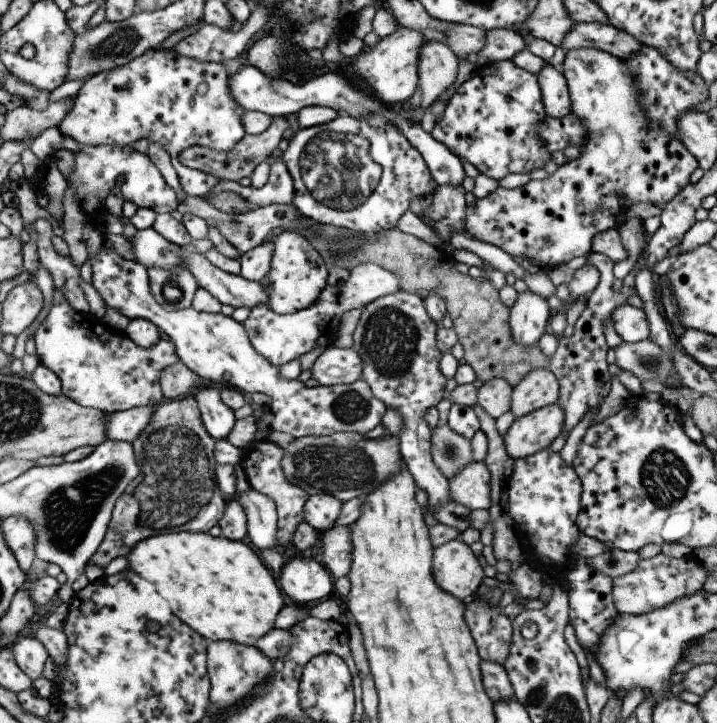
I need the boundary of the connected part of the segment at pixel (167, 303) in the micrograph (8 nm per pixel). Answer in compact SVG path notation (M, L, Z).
M176 266L170 270L149 268L147 272L152 296L164 310L176 312L191 306L199 284L188 269Z

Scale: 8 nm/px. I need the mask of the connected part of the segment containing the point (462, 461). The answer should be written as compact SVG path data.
M448 424L432 429L430 454L446 480L458 474L464 466L474 463L471 440L451 430Z

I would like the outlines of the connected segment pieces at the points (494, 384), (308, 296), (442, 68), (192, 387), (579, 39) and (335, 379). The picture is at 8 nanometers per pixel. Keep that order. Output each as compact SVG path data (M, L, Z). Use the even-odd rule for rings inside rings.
M506 376L492 378L478 384L477 402L484 408L486 414L497 419L511 411L513 387L506 382Z
M283 231L274 239L274 254L267 274L268 306L279 315L294 314L310 308L328 285L328 269L316 248L301 234Z
M426 40L418 54L418 78L422 90L421 106L408 113L414 124L420 124L425 110L435 103L456 80L459 58L446 44Z
M176 362L169 368L164 368L160 374L160 386L166 400L176 400L193 395L200 386L203 378L194 374L183 362Z
M579 22L574 23L566 32L559 48L565 54L580 48L597 48L617 56L621 61L628 62L632 54L640 52L640 44L641 42L638 42L634 36L618 30L608 22L604 24Z
M330 344L312 368L312 377L320 385L352 384L362 379L362 358L353 348L336 348Z

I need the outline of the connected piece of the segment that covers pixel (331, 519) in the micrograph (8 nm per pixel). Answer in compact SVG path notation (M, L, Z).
M331 494L310 495L304 504L304 521L314 526L320 533L336 525L342 512L342 502Z

